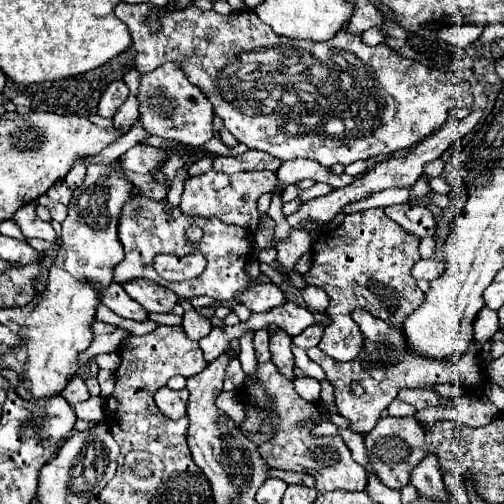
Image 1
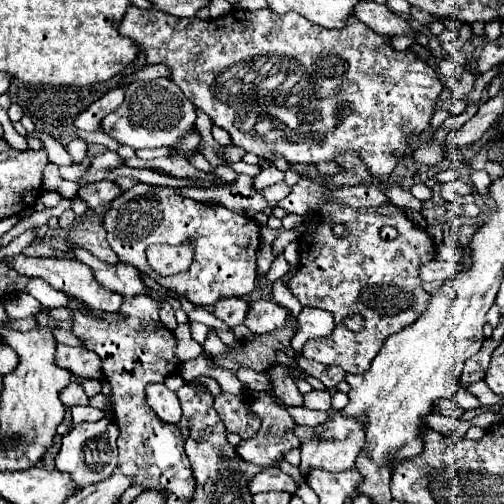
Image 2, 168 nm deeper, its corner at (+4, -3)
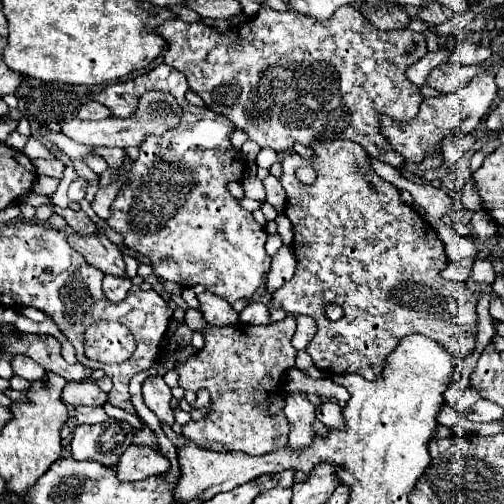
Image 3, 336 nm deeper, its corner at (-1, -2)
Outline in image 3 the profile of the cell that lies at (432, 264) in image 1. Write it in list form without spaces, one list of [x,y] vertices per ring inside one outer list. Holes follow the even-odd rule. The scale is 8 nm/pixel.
[[[472,259],[450,261],[448,267],[442,271],[442,277],[448,281],[468,281],[472,275]]]

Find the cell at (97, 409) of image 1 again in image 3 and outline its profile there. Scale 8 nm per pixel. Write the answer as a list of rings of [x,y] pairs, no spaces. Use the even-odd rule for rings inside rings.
[[[78,407],[76,409],[76,421],[94,425],[94,423],[104,423],[108,415],[104,413],[104,407]]]

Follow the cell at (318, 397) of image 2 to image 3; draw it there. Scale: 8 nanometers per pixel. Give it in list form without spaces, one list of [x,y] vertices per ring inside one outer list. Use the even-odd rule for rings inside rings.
[[[326,401],[322,407],[318,407],[316,409],[316,417],[330,429],[346,429],[344,417],[342,417],[342,409],[332,401]]]

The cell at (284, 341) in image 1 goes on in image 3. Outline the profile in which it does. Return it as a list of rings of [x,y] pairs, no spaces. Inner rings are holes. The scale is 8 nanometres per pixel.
[[[288,393],[286,397],[286,417],[290,423],[290,451],[302,451],[312,445],[314,429],[312,423],[316,419],[314,405],[300,393]]]

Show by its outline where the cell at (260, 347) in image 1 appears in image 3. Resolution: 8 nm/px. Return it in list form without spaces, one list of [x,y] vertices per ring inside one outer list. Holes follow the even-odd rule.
[[[286,317],[280,323],[270,325],[228,325],[228,327],[206,327],[202,331],[204,335],[204,347],[188,357],[184,363],[176,363],[178,373],[178,385],[182,389],[190,389],[198,393],[200,389],[210,391],[210,409],[208,413],[198,419],[190,421],[182,427],[182,435],[196,443],[202,449],[208,449],[210,443],[222,443],[224,451],[246,451],[248,455],[266,455],[272,451],[278,451],[286,447],[288,443],[288,419],[284,415],[284,399],[256,399],[256,391],[274,391],[284,383],[284,377],[290,369],[294,369],[296,361],[296,349],[292,347],[292,335],[296,331],[294,317]]]

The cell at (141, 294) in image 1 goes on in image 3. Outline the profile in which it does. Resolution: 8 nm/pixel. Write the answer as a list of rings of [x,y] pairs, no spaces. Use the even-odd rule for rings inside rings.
[[[68,233],[68,243],[72,249],[82,253],[90,265],[98,267],[102,273],[114,277],[126,277],[124,255],[106,235],[82,237],[76,233]]]

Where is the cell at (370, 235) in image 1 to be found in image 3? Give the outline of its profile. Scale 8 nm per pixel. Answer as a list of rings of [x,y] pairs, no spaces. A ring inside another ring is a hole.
[[[334,139],[312,143],[310,149],[314,151],[312,159],[290,153],[282,161],[280,183],[286,191],[284,213],[294,225],[292,247],[296,257],[296,271],[294,277],[272,295],[272,303],[294,317],[310,315],[316,321],[318,335],[314,335],[306,351],[320,371],[330,375],[356,373],[368,381],[376,381],[382,377],[386,357],[394,351],[394,347],[406,335],[420,333],[434,339],[454,357],[454,373],[450,383],[458,381],[466,357],[476,349],[478,295],[470,291],[466,283],[454,283],[440,277],[440,271],[448,265],[444,243],[422,215],[402,203],[400,191],[372,171],[362,147],[350,141]],[[300,165],[314,167],[314,185],[308,187],[294,179],[294,169]],[[326,303],[340,305],[344,309],[344,317],[340,321],[328,321],[324,317]]]

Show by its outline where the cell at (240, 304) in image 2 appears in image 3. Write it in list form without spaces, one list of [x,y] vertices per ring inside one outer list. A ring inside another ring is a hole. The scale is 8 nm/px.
[[[206,291],[198,295],[198,301],[200,301],[200,313],[206,319],[206,323],[216,325],[216,327],[226,327],[238,321],[238,313],[234,313],[230,303],[224,303],[222,297],[210,295]]]

